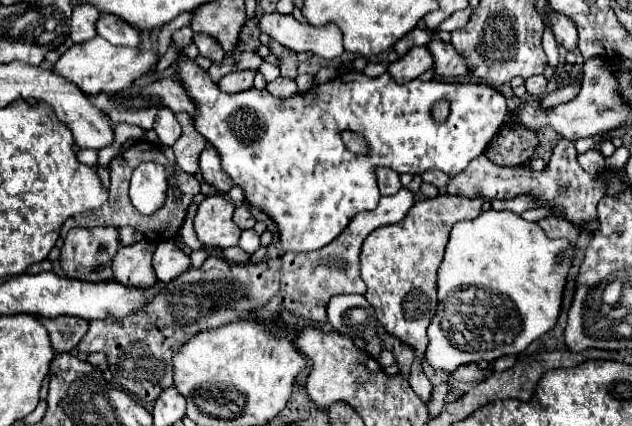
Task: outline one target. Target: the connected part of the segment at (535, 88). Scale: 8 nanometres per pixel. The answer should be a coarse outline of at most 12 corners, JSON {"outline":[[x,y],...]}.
{"outline":[[544,75],[526,79],[526,91],[534,97],[546,93],[548,79]]}

